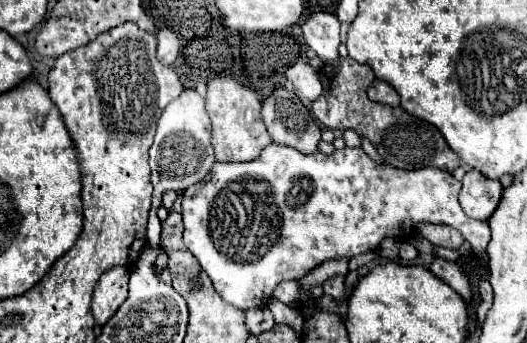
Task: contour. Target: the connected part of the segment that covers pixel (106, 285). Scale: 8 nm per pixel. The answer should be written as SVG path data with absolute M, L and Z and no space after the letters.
M123 267L109 269L101 275L101 279L95 285L93 303L91 303L95 325L107 323L109 317L127 299L127 283L129 283L129 271Z

